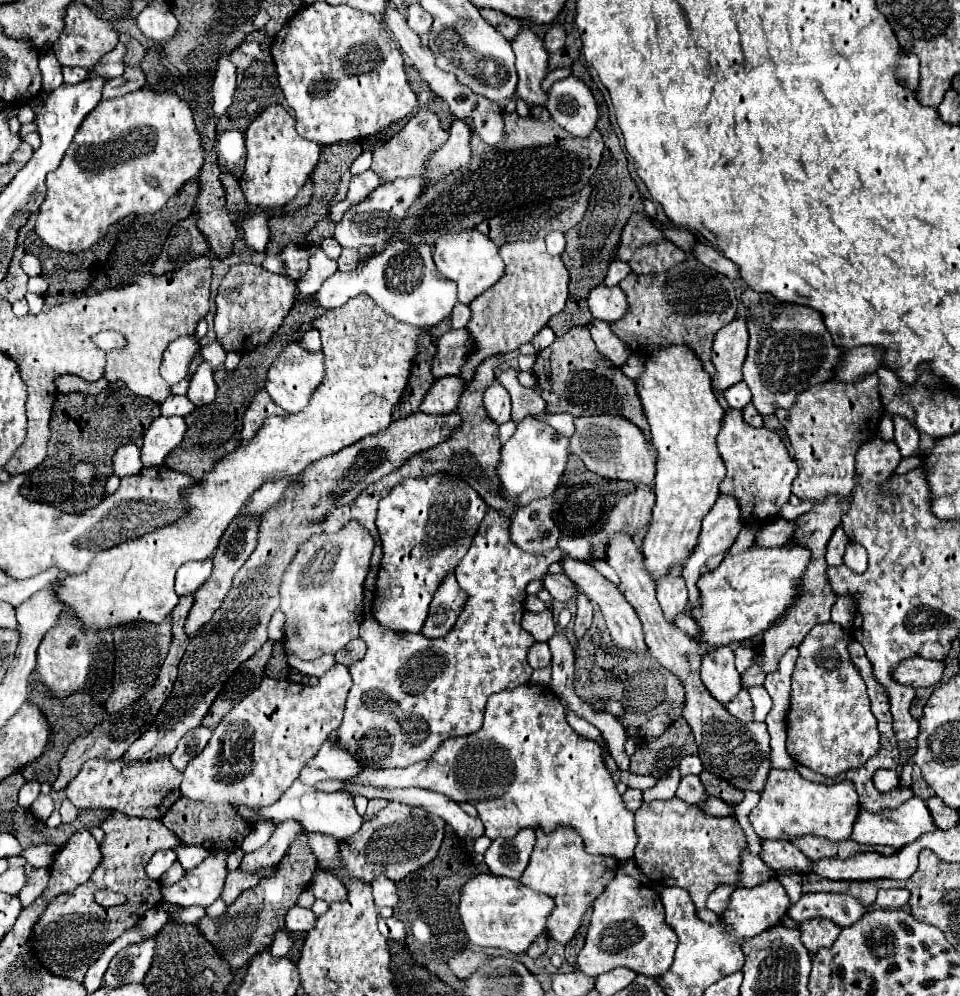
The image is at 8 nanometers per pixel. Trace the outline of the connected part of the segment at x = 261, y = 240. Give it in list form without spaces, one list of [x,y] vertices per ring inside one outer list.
[[[256,212],[248,220],[244,220],[244,234],[242,238],[252,250],[264,252],[268,244],[268,216],[266,212]]]

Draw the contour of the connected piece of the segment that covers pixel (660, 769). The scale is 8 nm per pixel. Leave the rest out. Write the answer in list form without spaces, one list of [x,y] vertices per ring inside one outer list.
[[[684,718],[672,722],[660,738],[642,738],[630,758],[630,772],[662,778],[668,774],[682,756],[696,754],[692,730]]]

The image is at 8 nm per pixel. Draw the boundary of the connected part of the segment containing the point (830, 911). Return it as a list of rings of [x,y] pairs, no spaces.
[[[804,894],[790,910],[788,916],[796,922],[804,922],[810,918],[826,918],[832,920],[836,926],[846,928],[852,926],[856,920],[862,918],[866,908],[856,904],[852,896],[840,894]]]

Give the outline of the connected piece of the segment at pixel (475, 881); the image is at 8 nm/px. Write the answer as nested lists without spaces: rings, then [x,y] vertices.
[[[478,874],[466,882],[460,896],[460,918],[470,942],[482,948],[498,948],[512,954],[528,952],[532,942],[546,934],[546,918],[556,908],[554,898],[526,888],[520,880]]]

